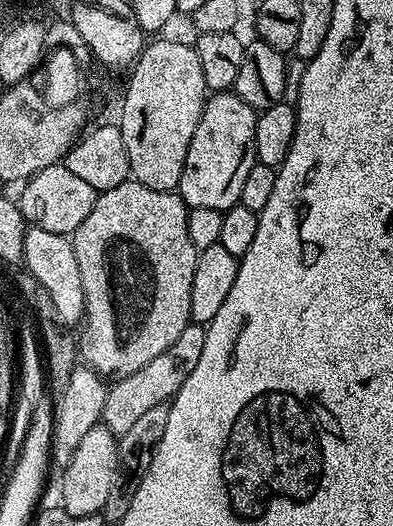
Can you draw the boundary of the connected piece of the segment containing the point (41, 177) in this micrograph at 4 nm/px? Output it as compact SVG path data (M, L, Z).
M66 163L45 166L37 175L22 185L23 193L17 196L17 203L24 220L32 228L49 230L49 234L70 237L85 222L89 210L95 205L96 191L89 182L84 182L78 174L73 174Z

